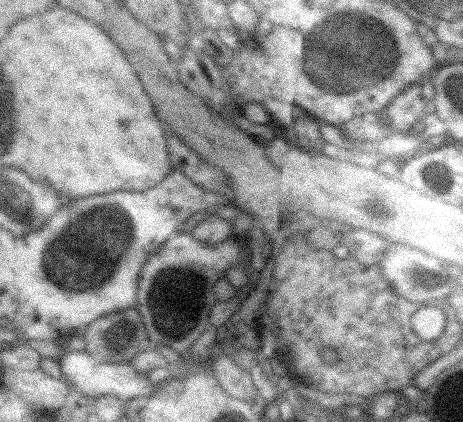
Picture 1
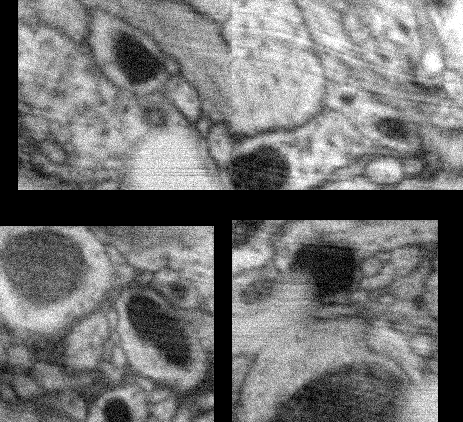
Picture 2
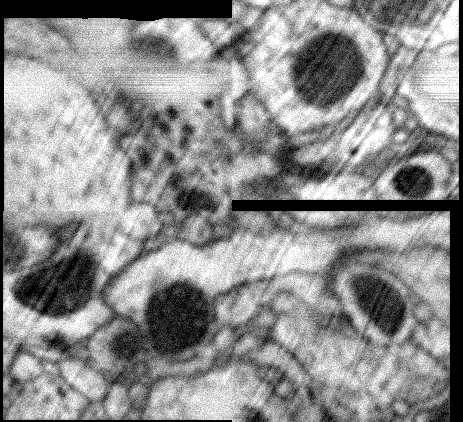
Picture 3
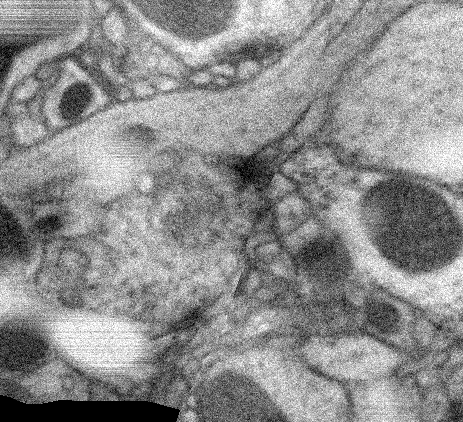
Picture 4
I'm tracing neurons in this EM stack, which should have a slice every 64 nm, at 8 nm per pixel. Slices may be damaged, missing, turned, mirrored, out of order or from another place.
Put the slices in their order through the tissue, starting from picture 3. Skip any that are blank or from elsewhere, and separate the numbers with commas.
3, 2, 1, 4

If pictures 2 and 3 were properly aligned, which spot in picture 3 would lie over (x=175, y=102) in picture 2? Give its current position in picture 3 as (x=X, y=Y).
(x=430, y=346)

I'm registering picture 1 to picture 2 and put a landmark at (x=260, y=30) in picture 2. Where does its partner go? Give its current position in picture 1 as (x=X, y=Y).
(x=95, y=98)

